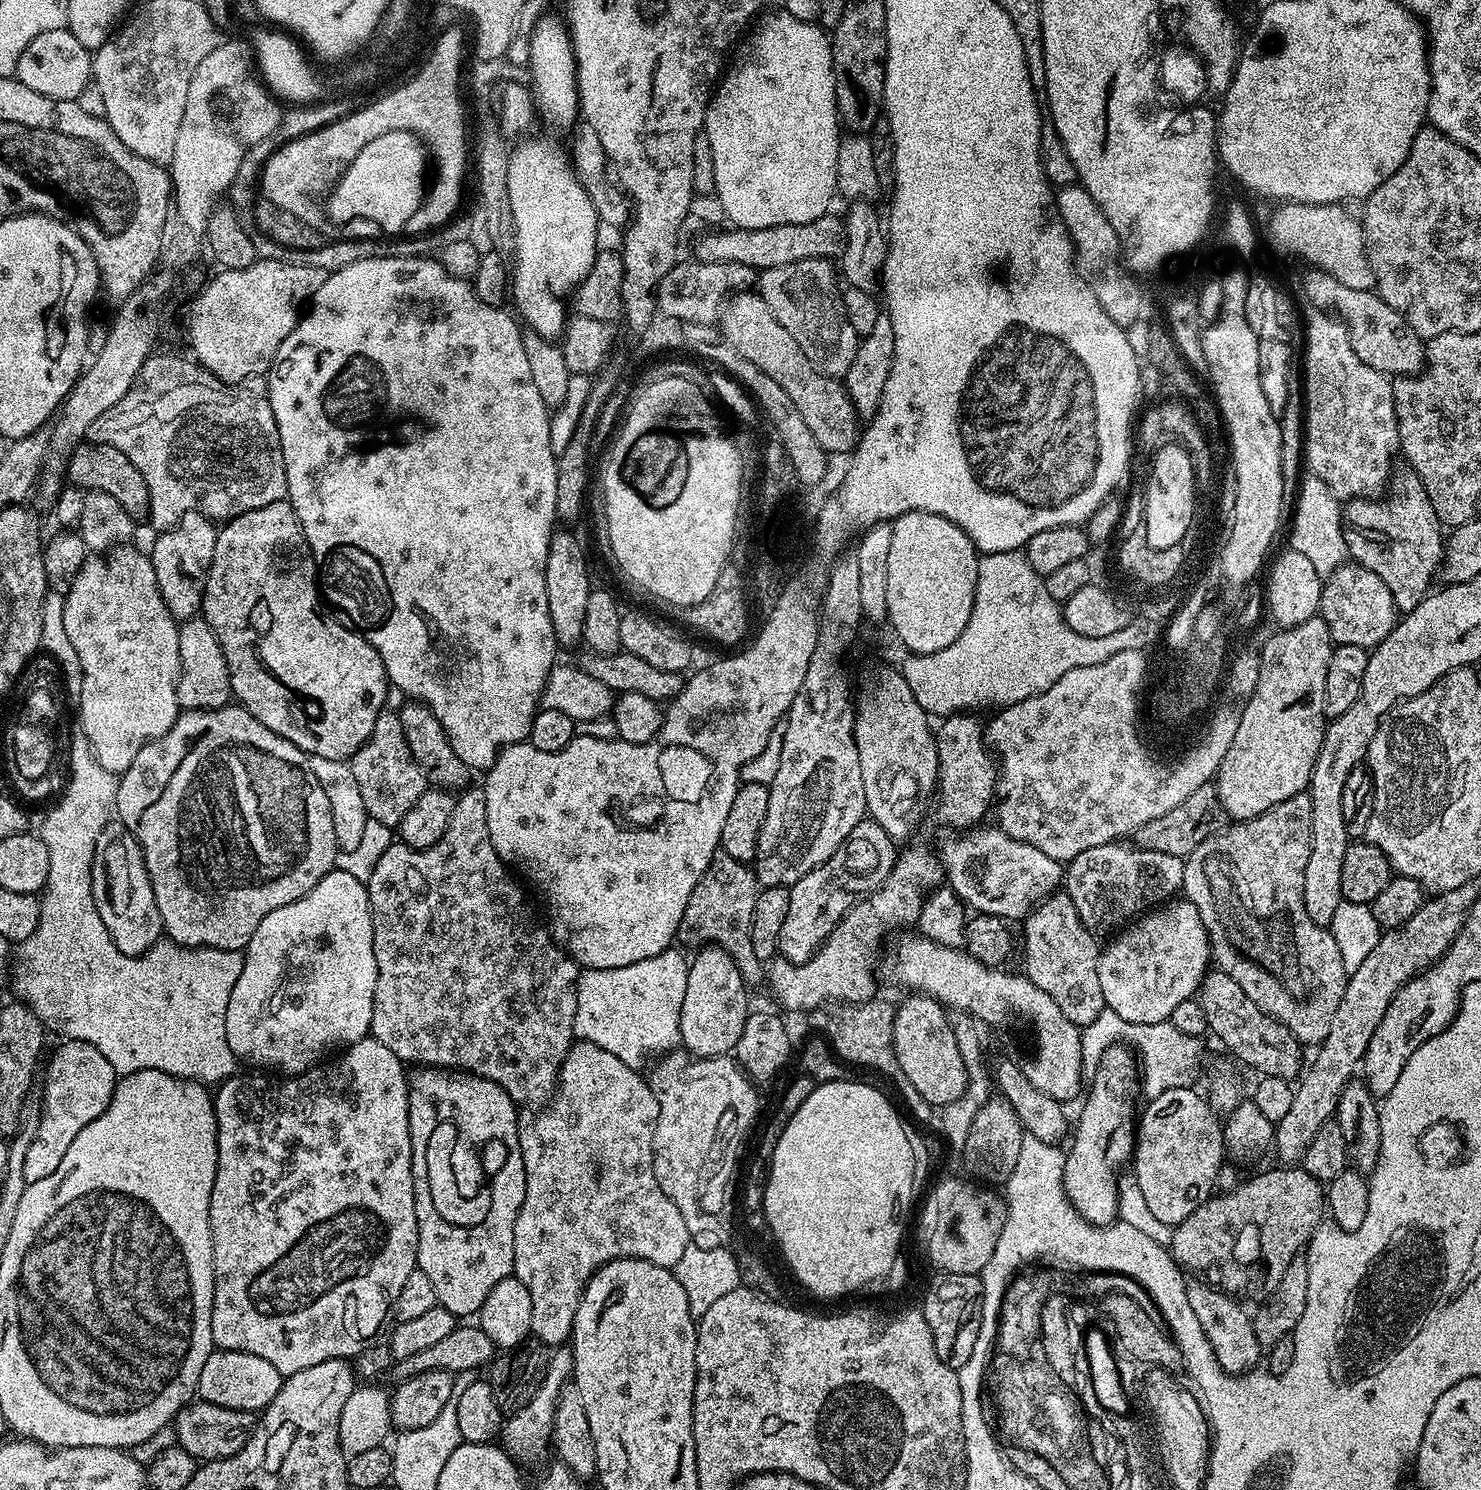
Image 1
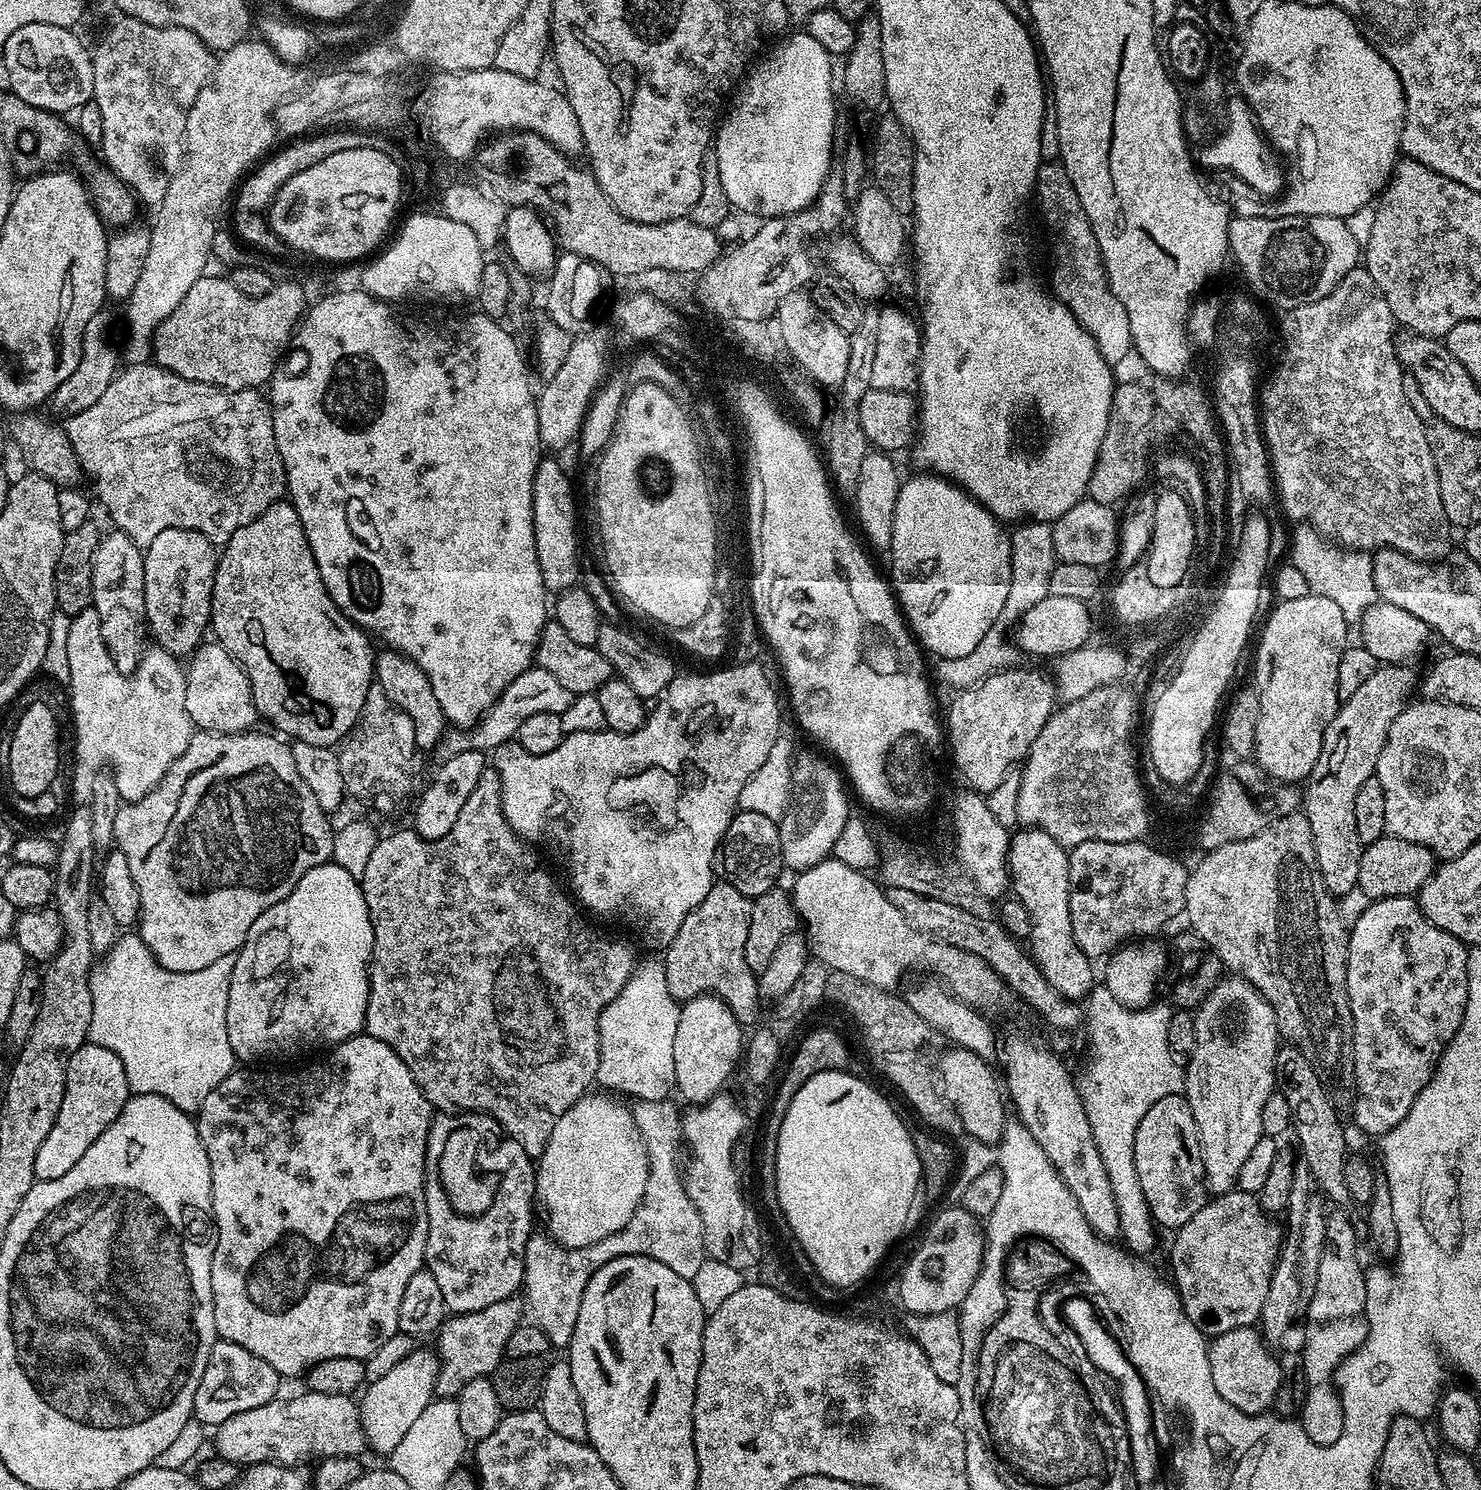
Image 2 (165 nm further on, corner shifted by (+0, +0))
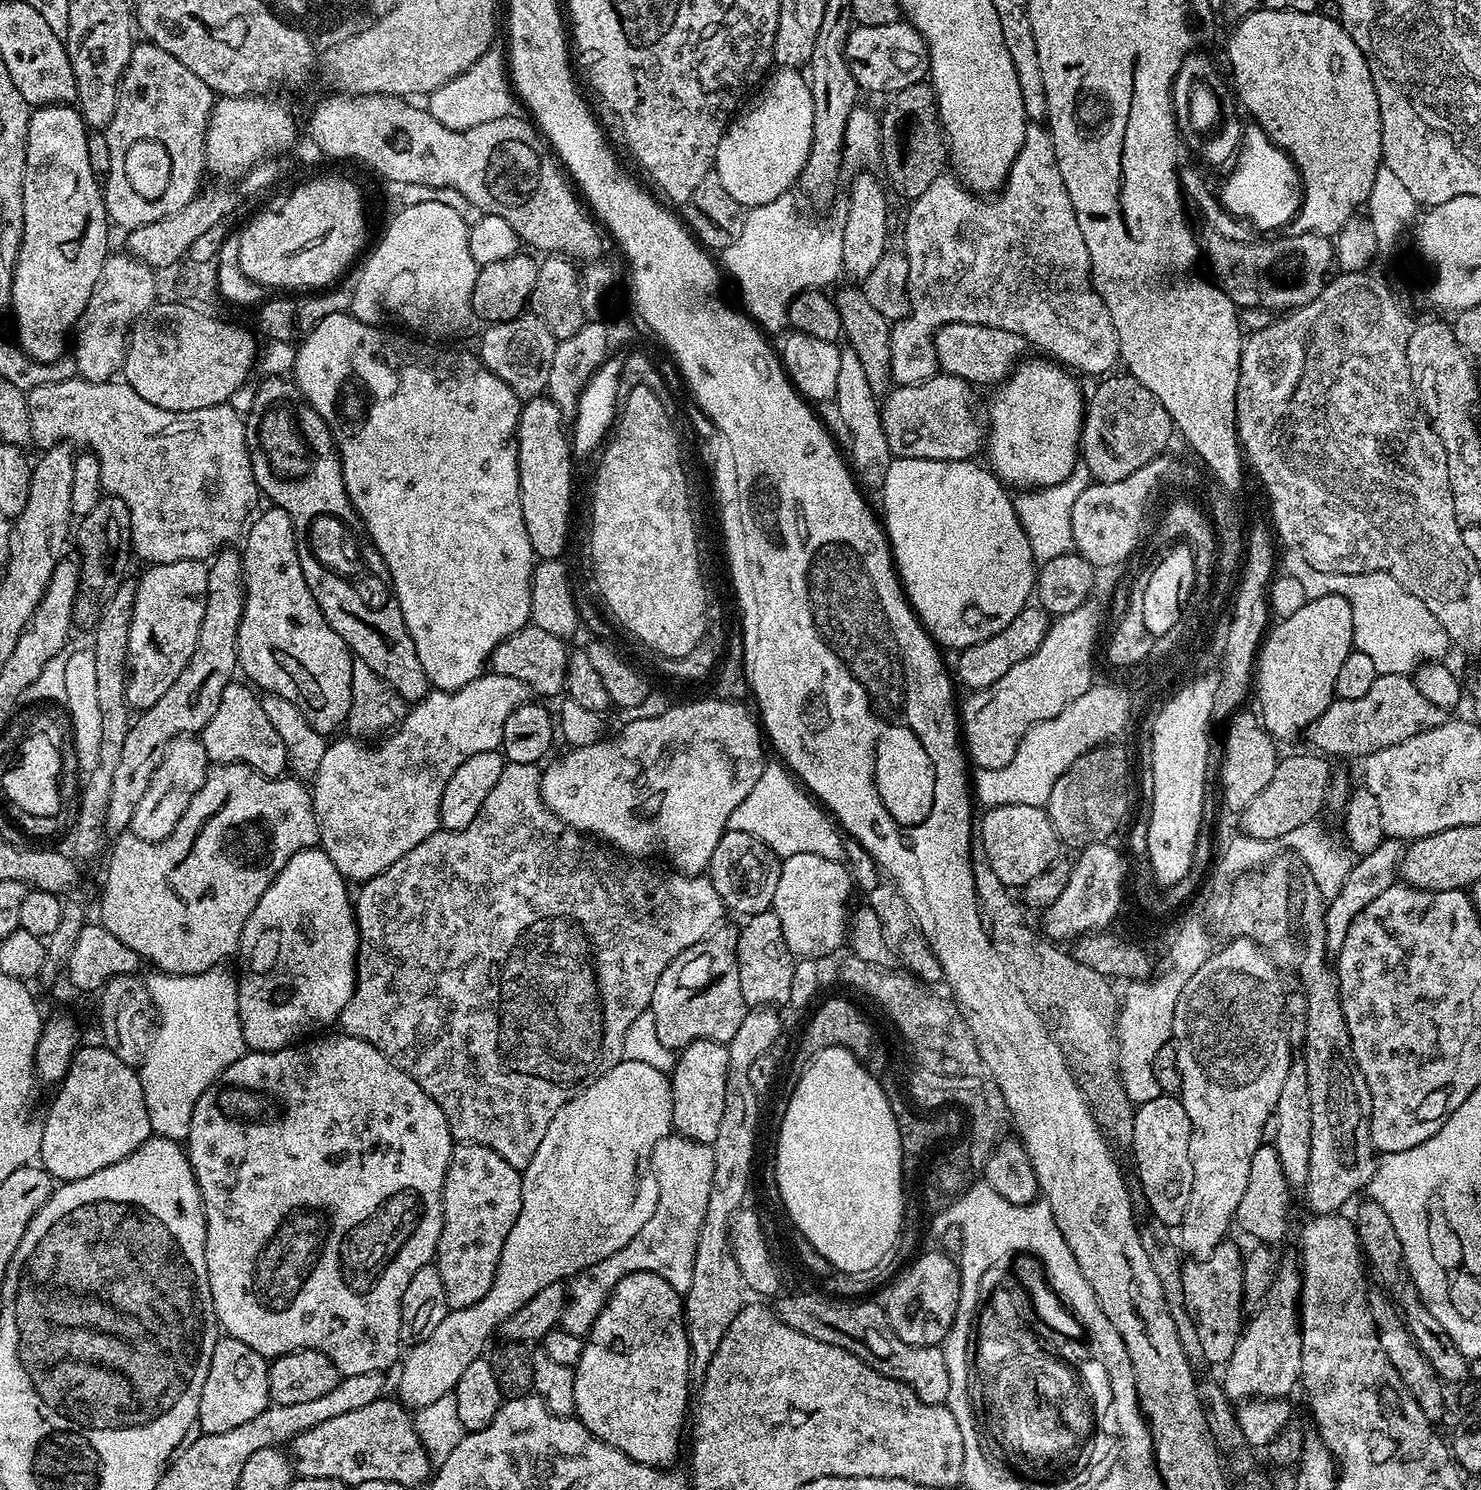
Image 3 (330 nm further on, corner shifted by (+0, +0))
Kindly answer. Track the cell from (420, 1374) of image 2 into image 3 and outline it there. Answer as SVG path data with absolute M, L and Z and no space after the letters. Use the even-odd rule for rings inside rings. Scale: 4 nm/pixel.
M626 1059L621 1060L620 1064L614 1066L605 1076L598 1077L593 1084L586 1086L577 1096L570 1098L570 1102L566 1102L566 1106L562 1106L562 1110L558 1110L558 1114L554 1114L554 1118L550 1118L550 1127L546 1129L546 1134L543 1136L538 1150L534 1150L534 1158L530 1162L530 1166L526 1166L522 1170L522 1210L518 1214L518 1222L514 1222L514 1226L510 1226L510 1234L506 1234L506 1242L502 1246L502 1258L498 1262L494 1282L490 1286L490 1290L486 1290L486 1298L474 1302L474 1306L449 1310L446 1318L442 1318L441 1324L434 1330L434 1334L430 1334L430 1338L426 1338L426 1342L418 1342L407 1349L406 1355L399 1365L401 1368L398 1399L401 1404L412 1410L419 1410L430 1406L430 1402L438 1402L438 1398L455 1393L458 1378L462 1378L466 1366L470 1366L470 1362L481 1359L483 1352L480 1351L483 1350L484 1343L491 1338L492 1332L494 1336L500 1324L506 1318L510 1318L514 1314L514 1310L520 1310L522 1306L526 1306L526 1302L530 1302L530 1298L534 1298L542 1290L546 1290L546 1286L567 1281L582 1270L594 1266L594 1262L602 1262L602 1258L610 1258L610 1254L622 1250L622 1246L626 1246L626 1242L630 1242L630 1238L634 1238L634 1234L638 1234L638 1230L642 1230L642 1226L646 1226L646 1222L650 1222L650 1214L654 1214L654 1206L658 1206L658 1182L656 1181L656 1172L652 1168L652 1151L656 1143L672 1131L671 1079L662 1070L654 1070L654 1066L646 1066L646 1062L634 1062Z

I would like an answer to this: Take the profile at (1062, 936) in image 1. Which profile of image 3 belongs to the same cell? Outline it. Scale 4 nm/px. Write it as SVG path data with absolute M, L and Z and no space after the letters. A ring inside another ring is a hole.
M998 806L987 809L983 813L984 821L978 824L978 840L984 845L986 858L989 859L990 866L994 873L998 874L1001 882L1007 886L1025 886L1032 878L1037 878L1048 867L1058 860L1062 843L1051 824L1047 807L1038 806Z

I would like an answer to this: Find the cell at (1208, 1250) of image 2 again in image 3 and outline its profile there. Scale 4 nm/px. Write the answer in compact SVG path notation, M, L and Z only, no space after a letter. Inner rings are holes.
M1231 1242L1219 1244L1208 1260L1189 1259L1180 1269L1184 1304L1194 1322L1194 1330L1198 1330L1198 1346L1202 1346L1207 1363L1227 1364L1230 1354L1234 1354L1234 1346L1240 1341L1240 1333L1246 1324L1243 1270L1241 1249L1236 1249Z

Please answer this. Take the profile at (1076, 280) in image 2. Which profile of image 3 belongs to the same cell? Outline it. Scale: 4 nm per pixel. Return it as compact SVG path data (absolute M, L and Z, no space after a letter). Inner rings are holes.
M1029 123L1022 150L1018 150L1018 158L1014 158L1014 166L1008 171L1008 180L991 198L968 191L955 175L945 174L934 178L934 183L917 200L911 201L909 208L912 209L904 220L902 251L911 268L937 272L941 280L929 290L928 296L924 292L917 296L915 293L910 315L891 325L890 370L897 385L917 384L937 375L932 338L942 325L954 322L1010 330L1024 337L1033 349L1049 352L1044 354L1077 373L1100 378L1115 369L1112 367L1120 360L1118 334L1106 302L1098 298L1092 285L1090 254L1082 239L1082 230L1078 230L1078 218L1070 194L1066 194L1066 182L1062 182L1058 171L1052 135L1043 123Z

